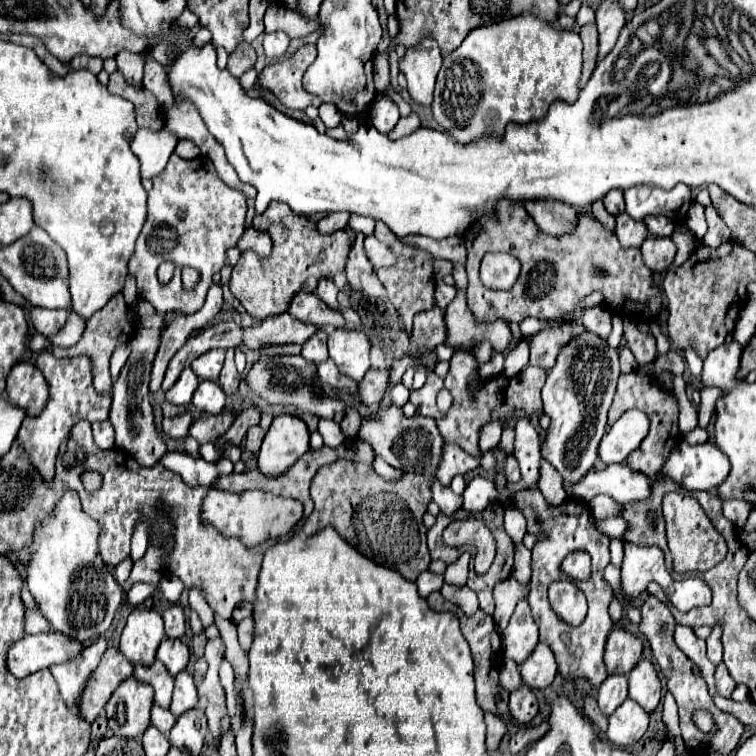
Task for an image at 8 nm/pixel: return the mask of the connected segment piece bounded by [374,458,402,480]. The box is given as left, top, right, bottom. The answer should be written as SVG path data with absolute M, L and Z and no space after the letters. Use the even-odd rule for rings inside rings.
M374 458L374 470L382 476L382 478L386 478L386 480L398 480L398 476L402 474L402 470L396 470L396 468L392 468L392 466L388 466L384 460L380 460L380 458Z

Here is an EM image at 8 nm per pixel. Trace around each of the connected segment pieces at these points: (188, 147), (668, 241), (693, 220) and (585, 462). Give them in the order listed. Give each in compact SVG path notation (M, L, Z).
M184 139L184 144L177 144L174 152L183 159L193 159L197 150L200 154L199 149L190 139Z
M648 236L642 244L642 256L652 272L666 272L676 256L676 246L672 238Z
M694 202L694 204L690 206L686 224L688 224L688 228L694 232L694 236L704 238L704 234L706 234L706 230L708 230L708 224L706 224L706 220L704 220L704 206L702 206L702 204Z
M586 330L562 346L556 364L546 374L542 406L546 416L550 416L550 426L542 442L542 458L548 460L566 482L578 482L596 462L618 376L618 350Z

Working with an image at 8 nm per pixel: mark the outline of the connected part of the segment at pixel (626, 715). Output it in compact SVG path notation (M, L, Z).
M628 698L608 720L610 720L610 726L606 732L608 740L614 746L630 746L638 742L648 730L650 714L634 700Z

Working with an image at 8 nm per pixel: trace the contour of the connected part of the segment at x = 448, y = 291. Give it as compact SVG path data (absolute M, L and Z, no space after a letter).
M436 279L435 286L434 296L436 305L445 310L456 296L456 286L449 286L442 279Z

